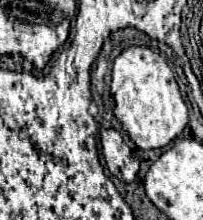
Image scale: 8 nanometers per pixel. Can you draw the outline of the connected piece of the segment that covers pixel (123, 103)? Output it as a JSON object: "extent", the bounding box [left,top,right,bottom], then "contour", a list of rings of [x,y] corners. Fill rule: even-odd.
{"extent":[111,46,187,150],"contour":[[[131,46],[115,58],[111,94],[115,98],[115,118],[141,150],[167,146],[187,126],[187,106],[173,78],[173,70],[151,48]]]}

